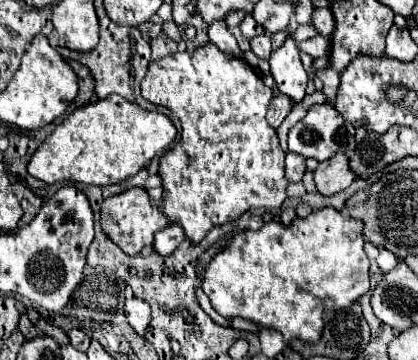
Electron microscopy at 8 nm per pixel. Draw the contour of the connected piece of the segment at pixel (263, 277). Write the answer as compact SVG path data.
M328 207L312 211L306 219L294 219L290 227L278 221L270 221L258 231L236 233L230 249L218 253L204 271L202 291L210 297L212 307L222 317L242 317L266 329L282 333L284 341L300 339L304 343L316 343L322 337L324 325L334 317L338 309L350 307L368 289L368 257L364 253L362 221L342 217L340 211Z

